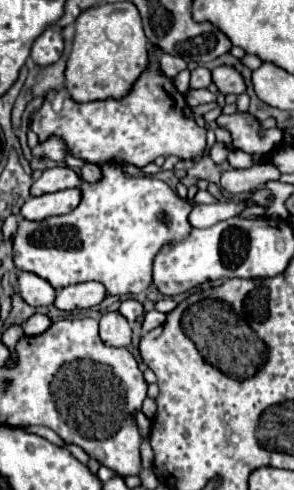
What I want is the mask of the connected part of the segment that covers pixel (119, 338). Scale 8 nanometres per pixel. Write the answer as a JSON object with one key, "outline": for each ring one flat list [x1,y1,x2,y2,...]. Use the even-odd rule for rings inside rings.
{"outline":[[106,312,100,318,100,338,108,346,128,346,132,330,120,312]]}

